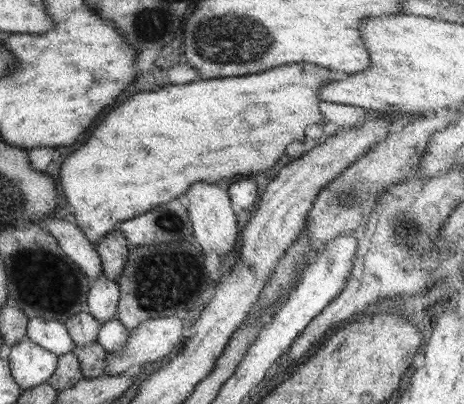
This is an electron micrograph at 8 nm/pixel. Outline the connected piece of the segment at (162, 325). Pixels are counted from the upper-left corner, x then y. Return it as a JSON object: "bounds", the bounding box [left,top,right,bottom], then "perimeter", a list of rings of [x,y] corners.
{"bounds":[106,317,184,376],"perimeter":[[[163,317],[151,319],[129,331],[126,345],[119,352],[108,353],[106,356],[106,375],[114,376],[123,374],[138,364],[148,362],[162,362],[171,357],[179,349],[184,338],[184,326],[182,321],[175,317]]]}

